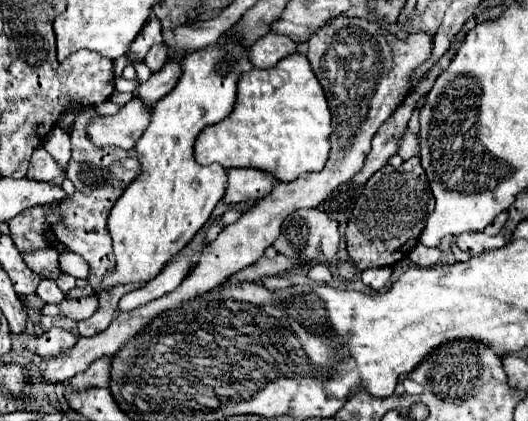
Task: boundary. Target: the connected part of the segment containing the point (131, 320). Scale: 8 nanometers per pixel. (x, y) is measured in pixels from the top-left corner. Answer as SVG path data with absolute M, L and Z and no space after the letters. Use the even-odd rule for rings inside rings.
M341 16L329 26L319 28L309 38L307 46L307 58L313 66L317 80L327 92L333 114L331 154L325 168L321 172L307 172L295 182L277 184L269 196L259 200L237 222L229 224L211 244L207 244L199 262L179 288L157 300L151 300L147 306L141 306L137 310L119 312L109 328L105 328L101 334L93 338L79 338L71 350L55 358L43 358L45 368L41 370L41 378L45 384L65 384L75 374L85 372L91 362L103 356L113 356L123 346L123 342L135 338L135 334L143 330L157 314L177 308L181 302L195 298L195 294L199 296L211 288L217 288L227 276L255 264L263 256L265 248L275 242L275 238L279 236L279 226L291 212L299 208L317 208L329 196L329 192L333 192L339 184L351 180L361 170L371 150L371 140L375 132L395 112L397 104L403 100L403 94L407 94L413 70L429 58L431 36L417 32L409 34L407 40L399 40L379 22L373 22L369 18ZM331 34L335 34L337 38L331 40Z

